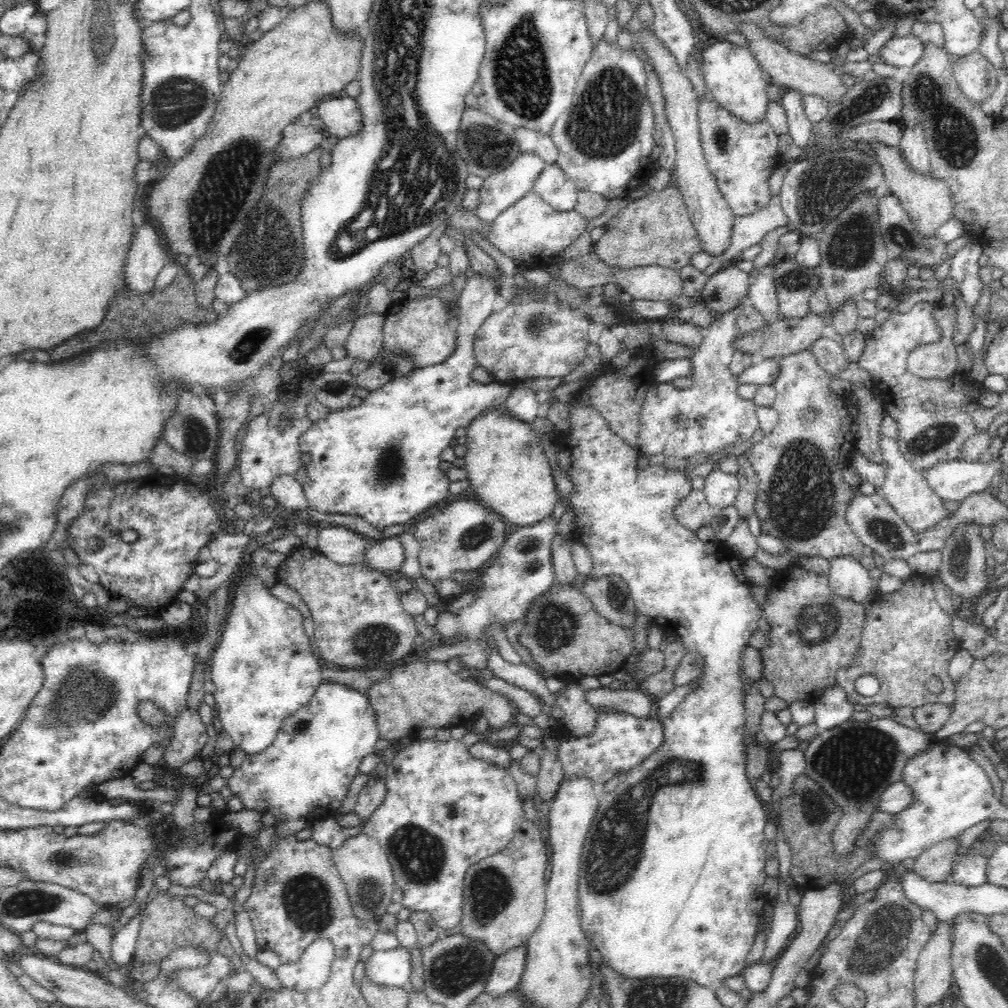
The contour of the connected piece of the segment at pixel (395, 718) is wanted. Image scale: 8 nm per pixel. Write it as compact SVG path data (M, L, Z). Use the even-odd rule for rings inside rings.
M416 660L406 666L396 664L386 678L377 680L364 692L375 709L379 738L384 740L412 738L417 731L430 726L438 729L465 725L475 715L484 716L492 728L516 724L516 705L510 699L483 684L463 680L448 669L446 662Z

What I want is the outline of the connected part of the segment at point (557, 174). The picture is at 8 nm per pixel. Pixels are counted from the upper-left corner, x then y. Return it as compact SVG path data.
M557 163L546 165L534 181L533 191L560 212L574 209L579 193L576 185L568 179Z

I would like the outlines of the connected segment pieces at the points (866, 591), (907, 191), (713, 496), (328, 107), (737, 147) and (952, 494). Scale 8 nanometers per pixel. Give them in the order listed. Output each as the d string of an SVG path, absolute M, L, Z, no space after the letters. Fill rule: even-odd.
M851 556L831 559L827 575L830 589L841 598L861 603L874 595L870 569Z
M878 141L862 142L859 145L876 157L885 176L884 189L889 194L897 197L899 203L910 215L910 219L914 221L918 234L922 235L922 237L931 237L944 222L948 222L948 220L953 218L952 208L954 208L954 201L952 201L952 193L950 193L946 181L934 178L930 173L925 175L916 173L906 163L904 155L900 153L900 149L897 146L885 145Z
M720 470L711 471L704 479L703 493L711 506L732 506L738 496L738 478Z
M333 95L321 101L317 117L324 122L324 129L338 139L355 135L363 127L363 110L355 98Z
M712 94L701 96L698 103L699 131L701 145L722 196L727 200L732 214L750 216L764 208L773 197L768 187L773 173L772 166L780 164L781 154L778 152L778 136L772 125L762 120L759 123L746 123L734 119L713 100Z
M996 456L990 464L982 462L942 461L924 472L925 482L944 501L962 502L966 496L991 488L992 478L1003 463Z

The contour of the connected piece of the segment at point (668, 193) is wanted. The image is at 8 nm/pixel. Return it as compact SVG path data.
M668 183L663 190L650 191L639 199L631 199L626 207L612 217L605 225L603 236L596 243L592 244L593 252L606 266L612 268L623 268L629 270L644 266L658 265L664 268L680 270L686 266L693 254L701 251L696 230L690 220L683 196L679 188Z

